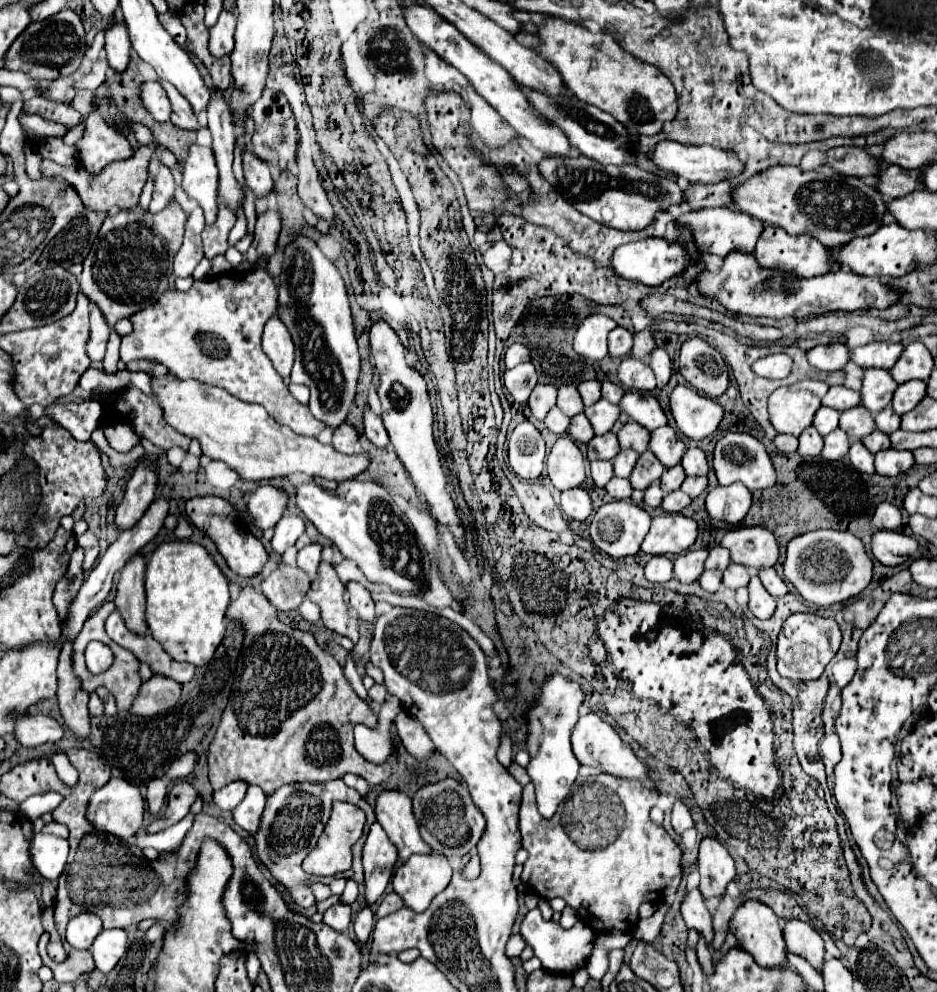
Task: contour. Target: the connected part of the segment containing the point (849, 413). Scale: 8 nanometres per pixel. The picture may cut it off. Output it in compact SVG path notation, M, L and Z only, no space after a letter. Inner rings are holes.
M853 407L841 413L839 427L849 435L851 441L859 441L861 437L867 437L875 431L875 419L865 407Z

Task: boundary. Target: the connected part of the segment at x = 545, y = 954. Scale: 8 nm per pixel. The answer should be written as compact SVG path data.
M539 907L531 909L523 919L521 935L533 947L535 957L543 963L545 971L549 973L573 973L575 969L581 969L587 963L589 953L593 951L593 939L595 939L595 931L589 929L583 921L577 921L571 929L563 929L559 923L545 921L541 917Z

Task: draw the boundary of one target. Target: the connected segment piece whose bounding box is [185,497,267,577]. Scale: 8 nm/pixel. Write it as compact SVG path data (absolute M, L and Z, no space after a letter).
M193 497L193 499L187 501L185 511L187 511L187 517L193 521L193 525L197 529L205 531L215 541L219 553L225 557L227 565L237 575L253 577L253 575L261 573L263 565L267 563L267 551L265 551L265 547L261 545L261 541L257 537L239 529L237 521L235 521L235 509L229 501L225 501L221 497Z

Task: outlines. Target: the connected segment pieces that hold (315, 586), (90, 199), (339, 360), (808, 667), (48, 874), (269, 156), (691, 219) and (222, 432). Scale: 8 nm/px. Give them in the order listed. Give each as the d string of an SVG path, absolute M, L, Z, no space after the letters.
M321 561L319 571L313 577L311 587L307 591L307 599L311 599L321 607L321 619L327 629L339 635L347 635L353 639L353 643L357 643L359 639L357 621L349 617L345 605L345 587L339 581L331 563Z
M157 143L141 145L129 161L113 163L109 165L109 169L103 169L101 177L89 177L89 173L85 173L85 169L81 169L79 165L59 165L51 159L41 159L41 173L43 175L53 173L53 177L63 177L79 193L81 201L91 211L109 211L111 207L135 207L139 201L141 189L147 181L149 161L155 157L155 149L157 149Z
M297 235L287 247L285 247L285 259L283 259L283 271L279 275L279 319L289 329L293 343L295 343L295 365L291 371L291 381L299 381L311 389L309 399L309 411L321 421L325 421L331 427L337 427L345 421L349 407L355 397L355 385L359 377L359 353L357 353L357 341L353 333L353 321L351 321L351 309L349 299L345 291L345 283L337 271L337 267L321 253L315 241L309 237Z
M793 613L779 633L777 641L777 671L785 679L811 681L819 679L827 663L837 655L841 645L841 631L835 619L825 619L813 613Z
M37 833L31 845L33 865L49 881L57 881L59 875L63 873L67 863L67 853L69 853L67 841L47 833Z
M265 89L249 115L255 119L253 153L263 161L277 165L281 171L291 171L291 165L295 163L295 151L297 151L297 121L293 117L287 97L283 93Z
M701 209L701 211L689 211L679 217L679 223L687 223L693 231L693 241L697 247L705 253L715 253L725 257L731 251L743 251L753 253L755 243L759 235L763 233L763 223L755 217L749 217L747 213L741 213L737 209Z
M169 373L151 377L151 383L169 425L187 437L197 439L203 455L227 463L243 479L263 481L303 473L307 477L347 481L361 475L369 465L365 453L343 455L313 437L301 437L269 417L261 405L239 401L223 389L205 389L205 385L197 385L197 381L177 381L175 377L169 377Z

